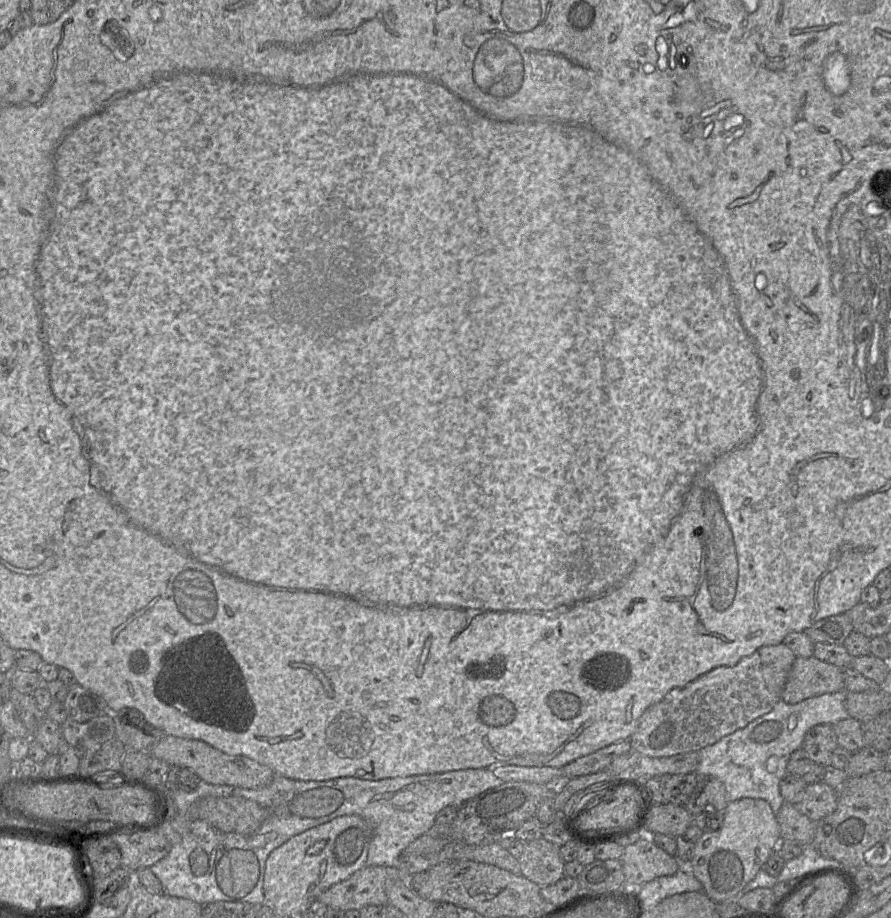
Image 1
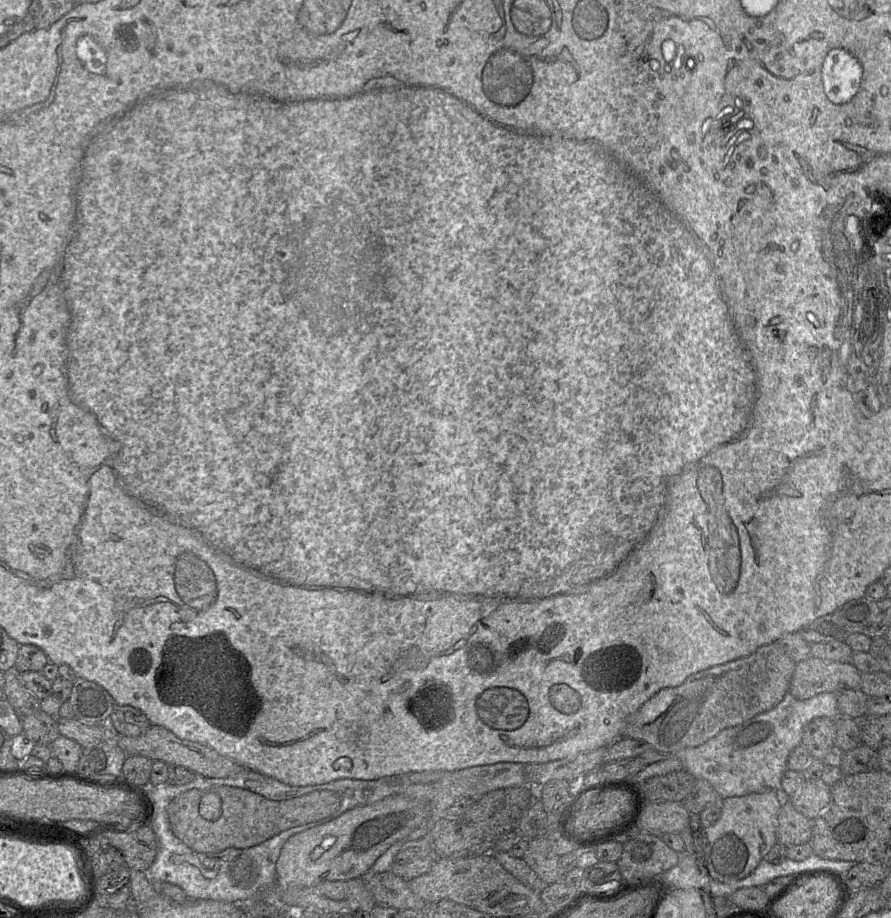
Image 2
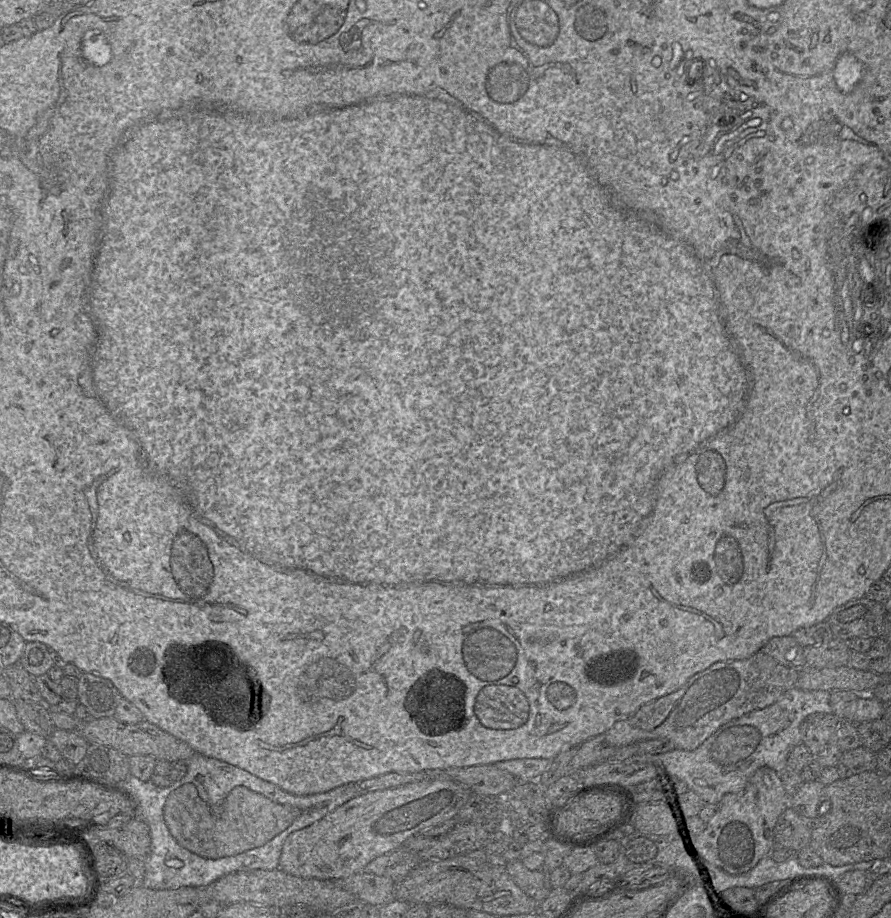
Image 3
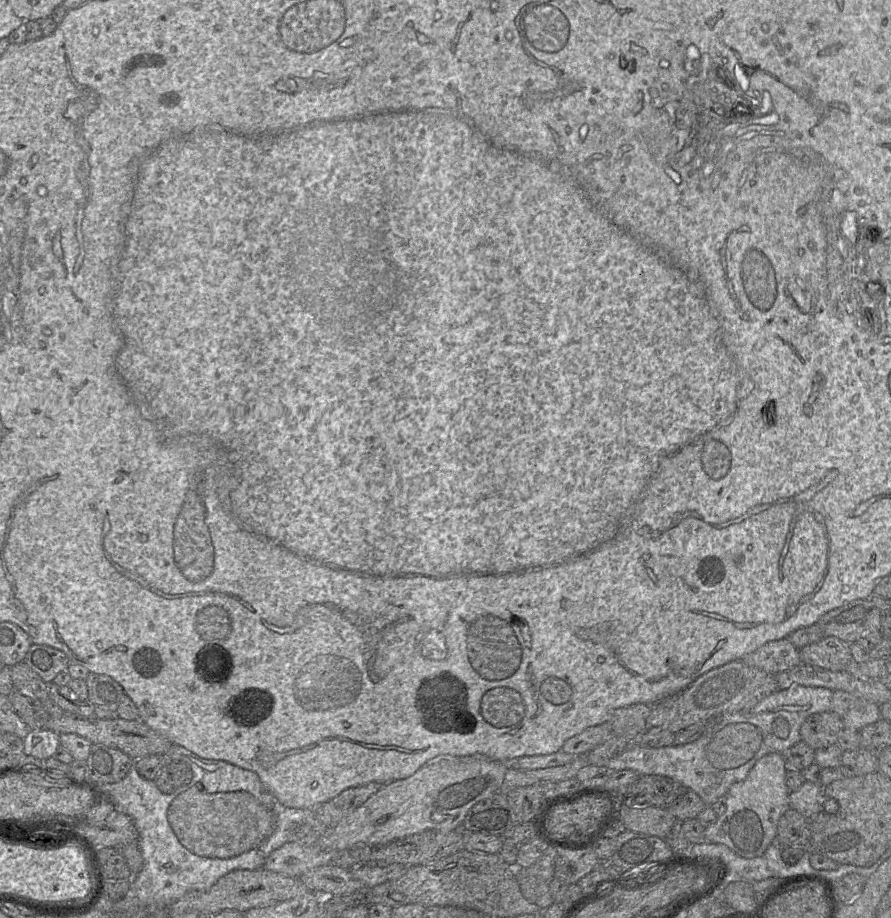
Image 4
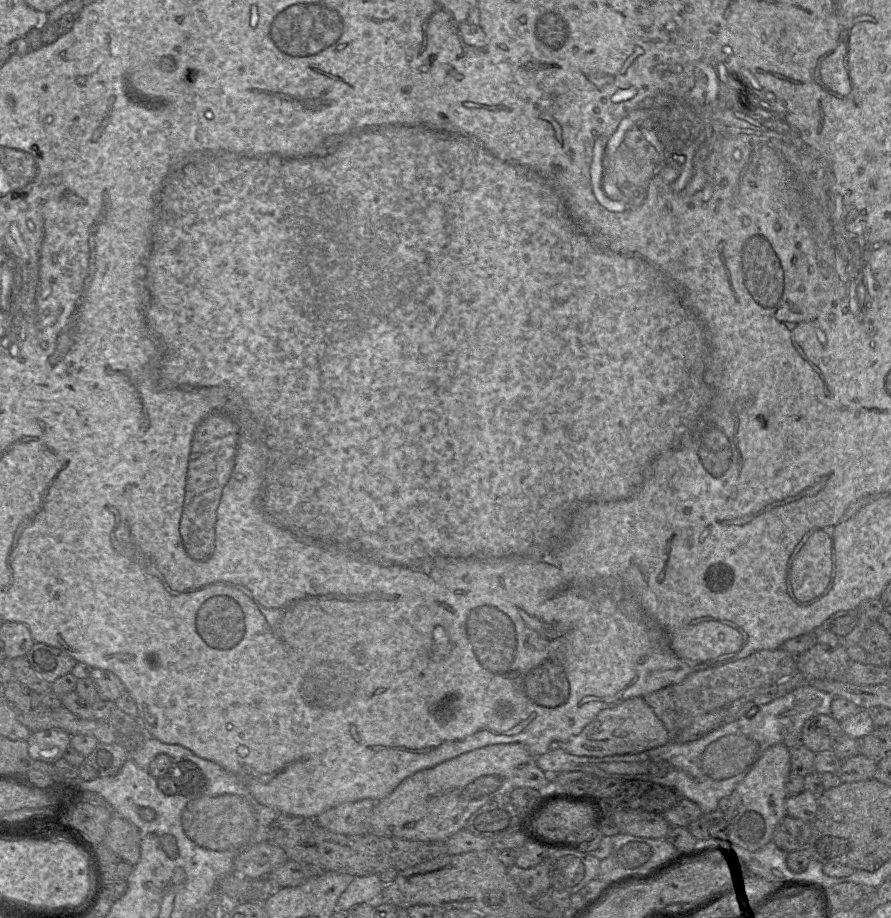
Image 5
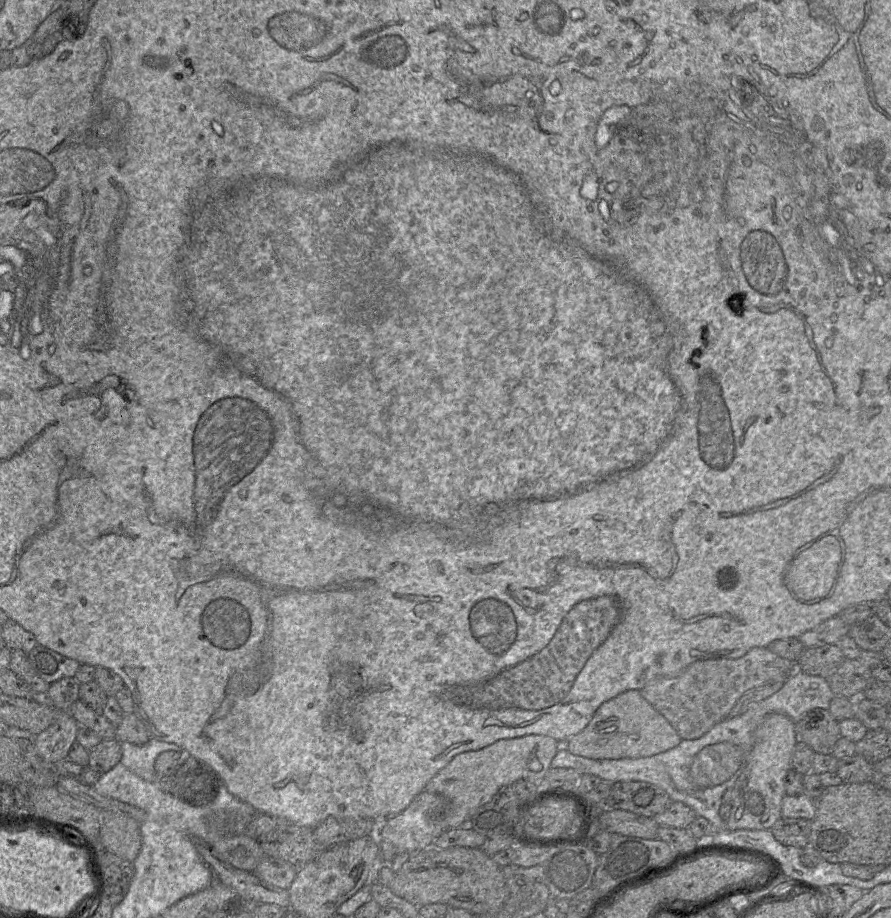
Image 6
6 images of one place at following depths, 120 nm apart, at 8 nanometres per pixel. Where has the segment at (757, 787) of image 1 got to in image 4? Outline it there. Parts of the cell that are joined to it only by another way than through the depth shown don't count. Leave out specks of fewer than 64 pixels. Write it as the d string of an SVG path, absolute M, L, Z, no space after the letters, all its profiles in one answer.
M792 685L789 688L775 690L750 710L716 719L716 723L706 725L704 733L695 741L684 745L671 745L652 748L640 745L631 745L621 754L596 763L596 766L606 766L612 770L633 770L639 775L661 775L669 777L697 793L706 806L712 806L719 799L723 799L732 785L743 781L755 763L769 753L784 755L800 739L800 727L811 714L831 711L833 691L825 687Z

